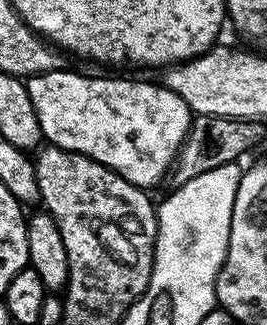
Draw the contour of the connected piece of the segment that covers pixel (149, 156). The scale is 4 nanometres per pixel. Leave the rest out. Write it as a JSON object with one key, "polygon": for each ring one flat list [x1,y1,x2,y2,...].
{"polygon":[[64,69,53,73,45,73,44,75,33,75,26,80,29,101,33,101,33,109,37,113,37,121,43,130,44,140,50,146,59,147,63,151,76,151,101,165,105,165,110,171,116,171,118,175,125,177,125,181,129,181,135,187,152,189,151,187,157,186,162,179,166,180,169,172,175,166,175,159,179,155,179,150,183,147,187,130,191,128,193,112,187,108,185,101,181,101,181,97,177,97,177,93,173,93,169,88,160,85,158,82,155,82,155,84,142,83,139,79,94,79,91,75,78,75,77,72,71,70]]}

